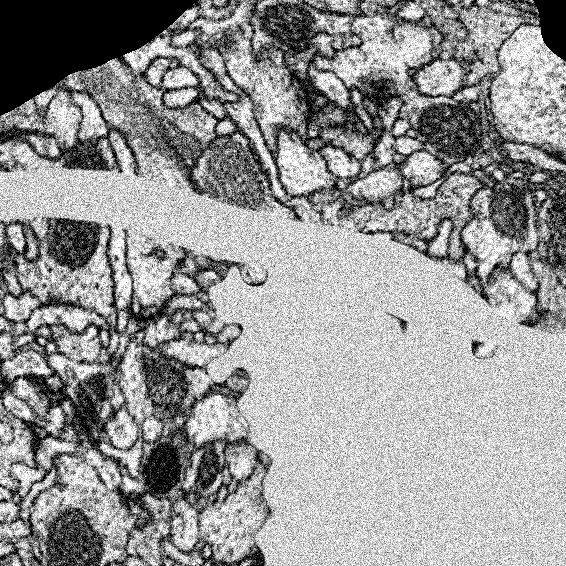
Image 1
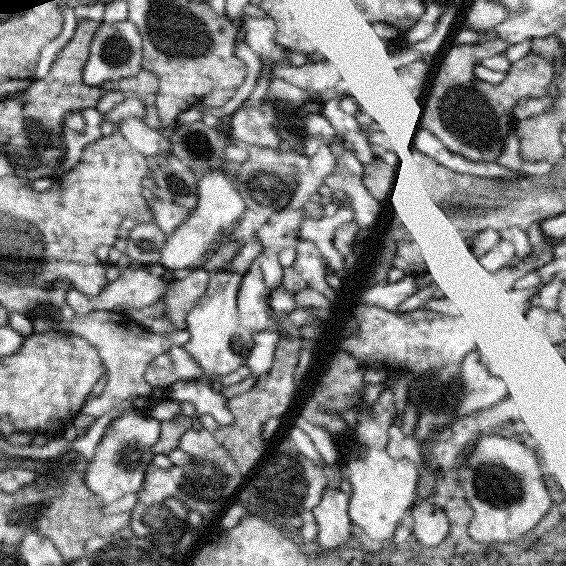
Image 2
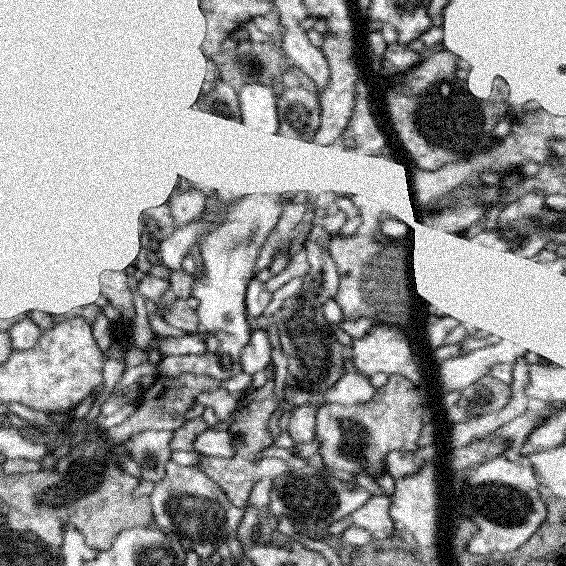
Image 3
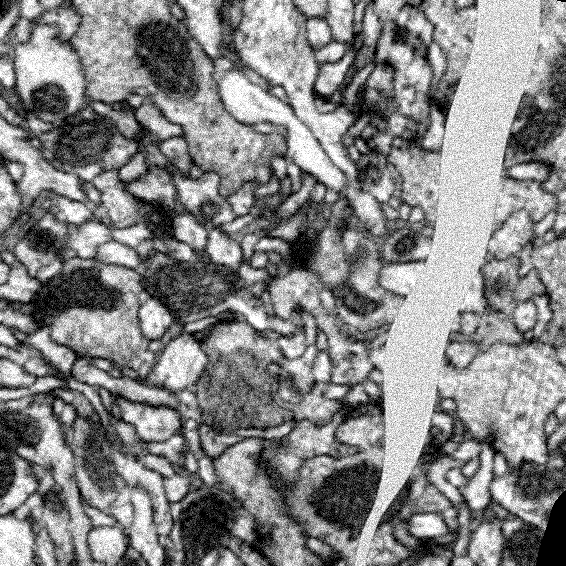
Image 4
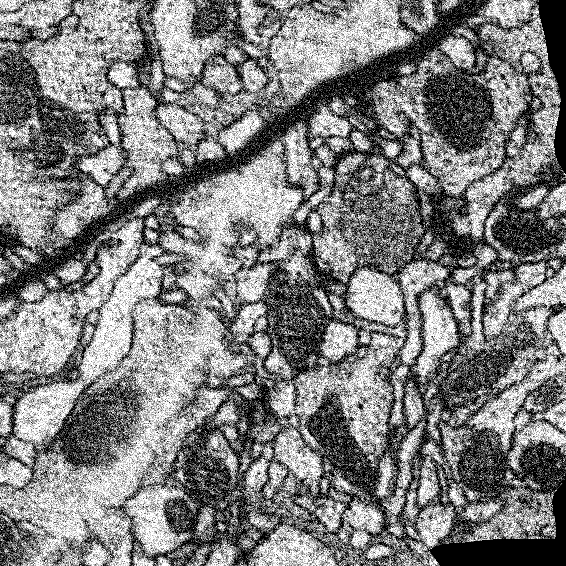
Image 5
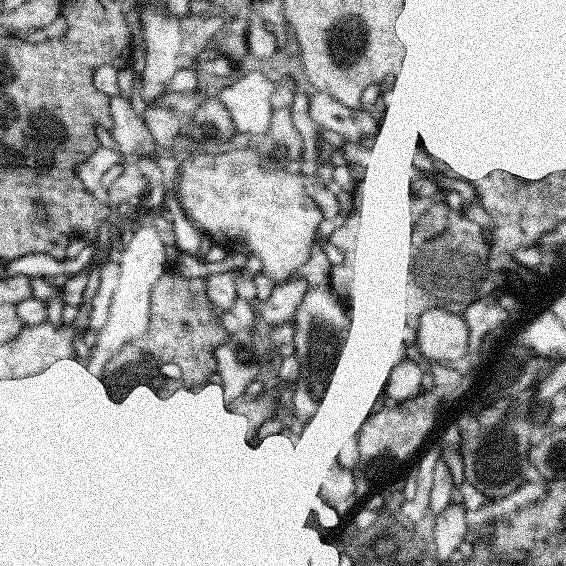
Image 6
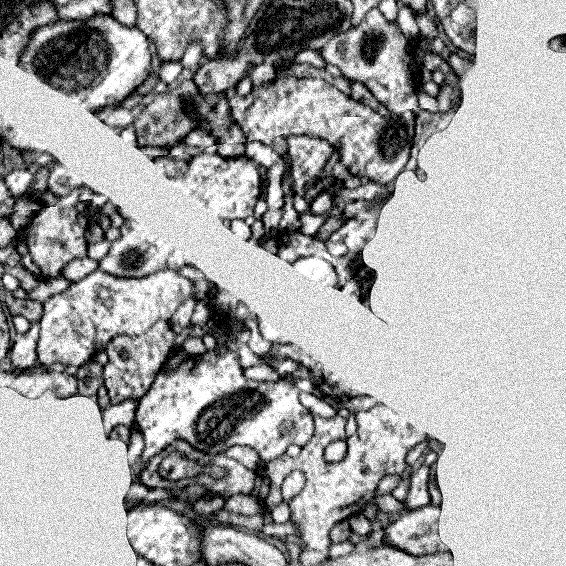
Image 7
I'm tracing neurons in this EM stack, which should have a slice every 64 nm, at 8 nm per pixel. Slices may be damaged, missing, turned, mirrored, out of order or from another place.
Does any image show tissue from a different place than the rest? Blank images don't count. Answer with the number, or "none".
7

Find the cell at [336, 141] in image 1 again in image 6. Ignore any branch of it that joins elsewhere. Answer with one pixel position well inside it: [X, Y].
[402, 446]

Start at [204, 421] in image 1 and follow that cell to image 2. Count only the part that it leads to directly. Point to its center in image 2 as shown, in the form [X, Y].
[219, 204]

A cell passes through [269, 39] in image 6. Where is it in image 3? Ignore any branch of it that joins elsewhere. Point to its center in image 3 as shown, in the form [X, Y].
[269, 24]

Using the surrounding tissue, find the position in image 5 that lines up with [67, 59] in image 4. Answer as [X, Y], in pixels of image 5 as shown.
[130, 508]

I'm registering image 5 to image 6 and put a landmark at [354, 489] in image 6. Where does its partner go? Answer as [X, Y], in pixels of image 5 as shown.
[325, 481]

